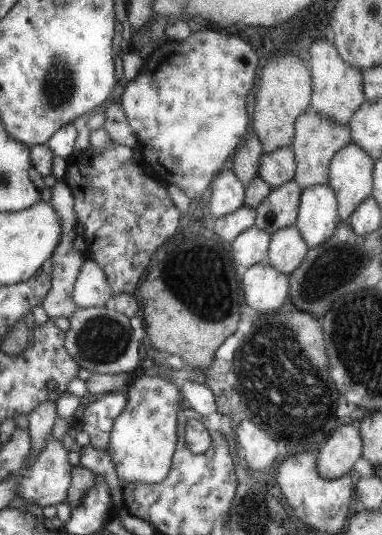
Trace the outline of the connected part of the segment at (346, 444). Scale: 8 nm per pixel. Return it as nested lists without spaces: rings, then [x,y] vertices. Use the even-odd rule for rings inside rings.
[[[350,424],[338,425],[324,446],[317,450],[316,471],[319,478],[335,480],[346,475],[360,458],[360,436]]]

